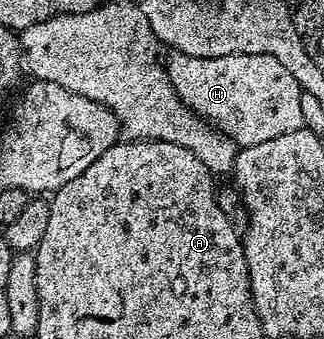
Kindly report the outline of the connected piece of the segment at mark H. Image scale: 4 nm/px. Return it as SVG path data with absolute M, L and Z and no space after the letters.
M175 49L165 54L166 74L183 103L192 112L210 122L214 128L232 138L239 147L266 143L276 135L286 135L303 128L300 115L300 95L304 91L298 80L276 59L267 53L233 53L212 59L200 59L196 55L184 55Z

